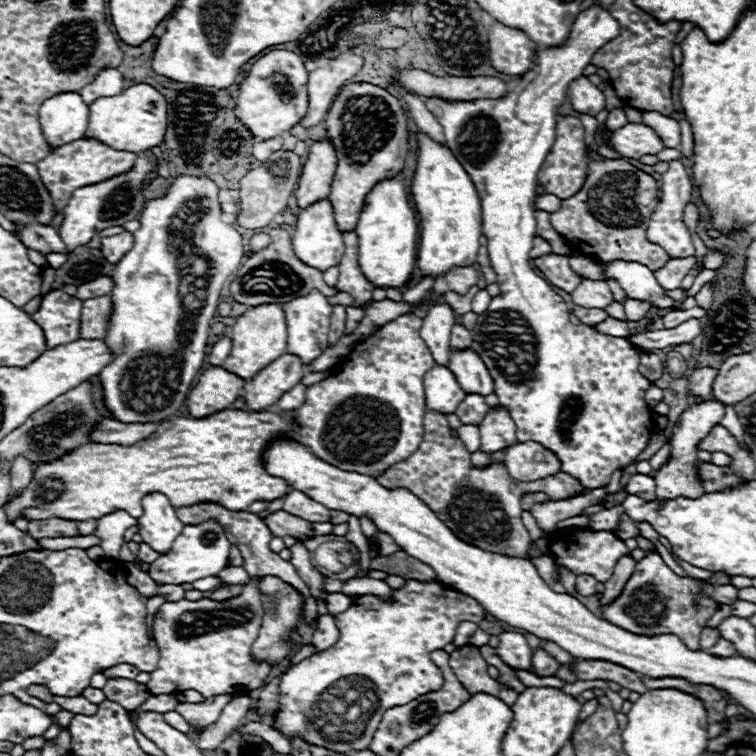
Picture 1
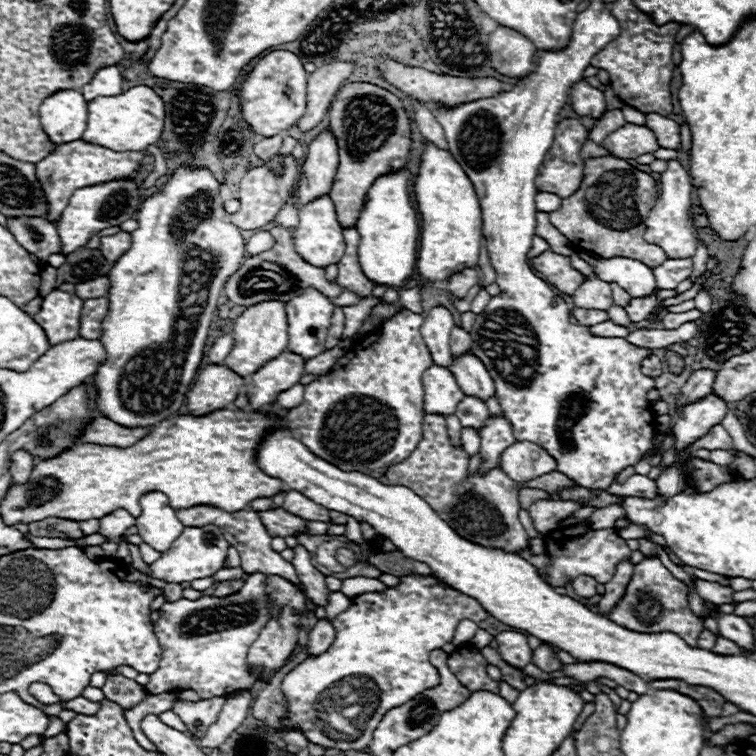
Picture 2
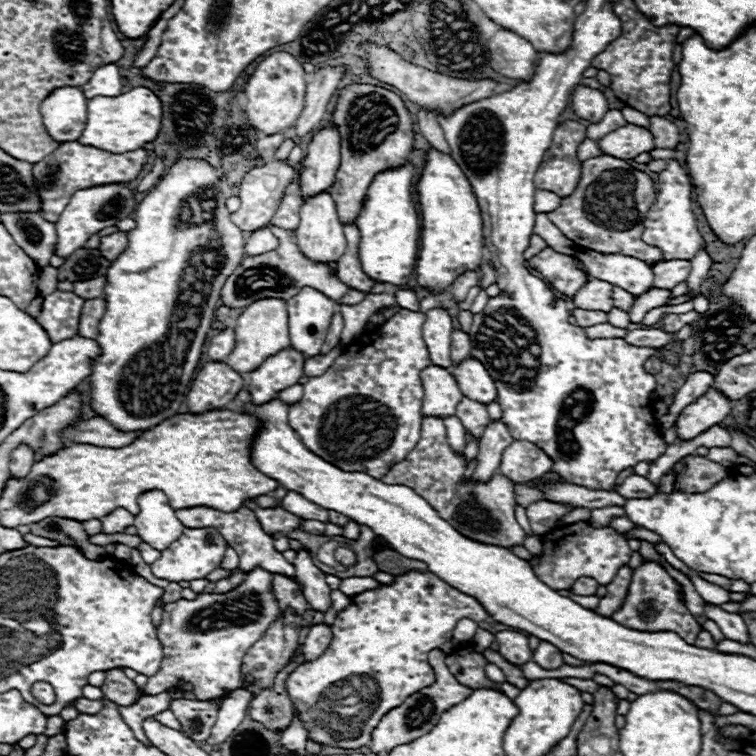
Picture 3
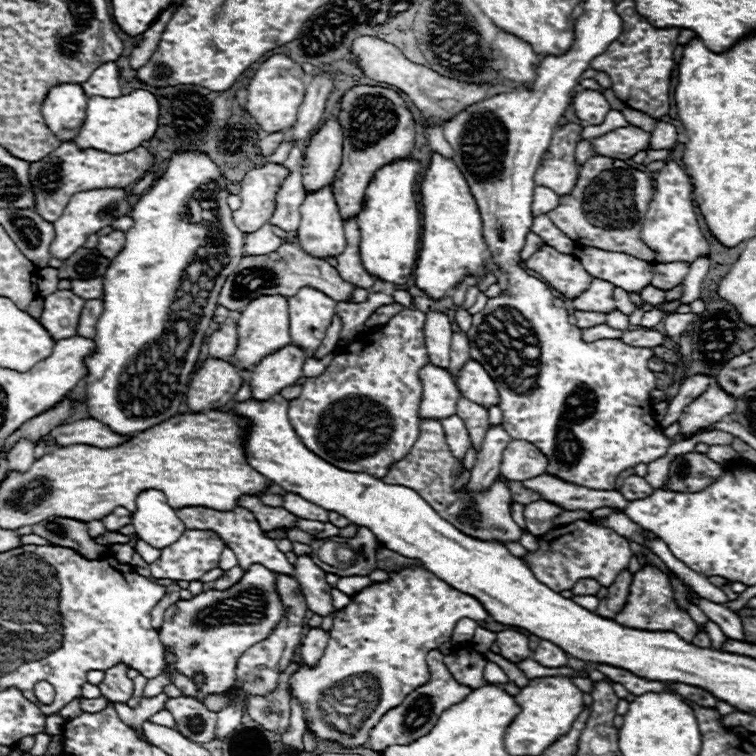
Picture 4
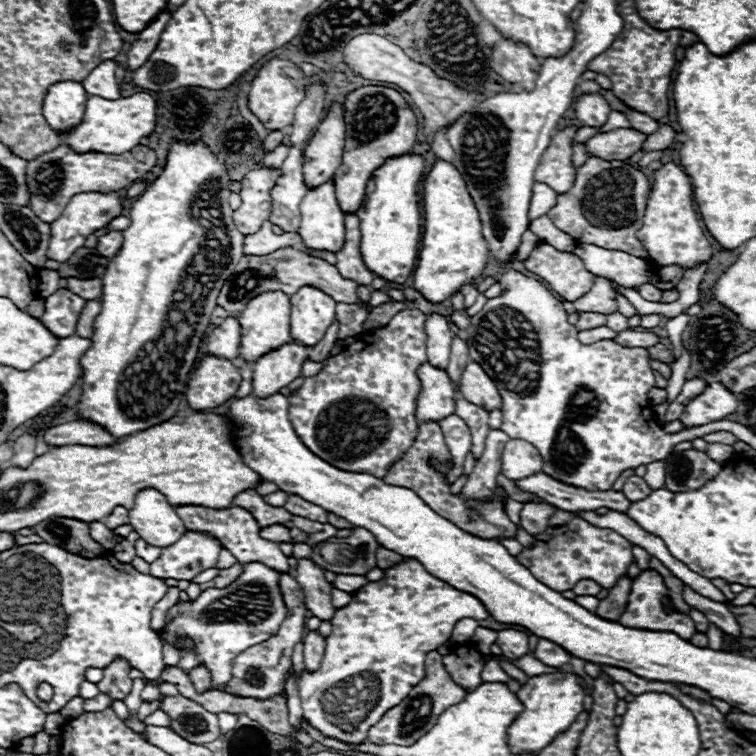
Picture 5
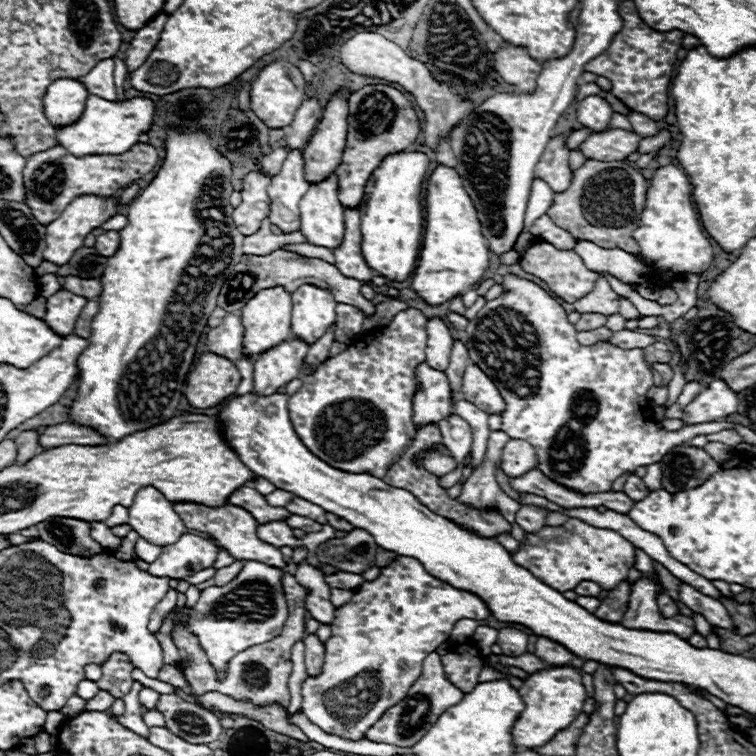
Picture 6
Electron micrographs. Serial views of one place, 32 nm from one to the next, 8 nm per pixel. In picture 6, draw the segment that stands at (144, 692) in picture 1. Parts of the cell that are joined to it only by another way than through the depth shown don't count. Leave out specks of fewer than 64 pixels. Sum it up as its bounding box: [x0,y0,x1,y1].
[98,654,134,698]

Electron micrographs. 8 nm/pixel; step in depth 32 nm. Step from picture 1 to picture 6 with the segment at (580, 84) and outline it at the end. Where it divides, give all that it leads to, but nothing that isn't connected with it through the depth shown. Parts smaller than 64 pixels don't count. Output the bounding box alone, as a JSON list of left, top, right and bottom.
[576,96,612,132]

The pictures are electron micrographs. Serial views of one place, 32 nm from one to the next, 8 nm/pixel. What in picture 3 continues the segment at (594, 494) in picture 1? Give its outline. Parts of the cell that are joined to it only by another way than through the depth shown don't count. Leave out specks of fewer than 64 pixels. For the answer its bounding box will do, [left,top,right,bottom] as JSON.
[526,500,574,534]

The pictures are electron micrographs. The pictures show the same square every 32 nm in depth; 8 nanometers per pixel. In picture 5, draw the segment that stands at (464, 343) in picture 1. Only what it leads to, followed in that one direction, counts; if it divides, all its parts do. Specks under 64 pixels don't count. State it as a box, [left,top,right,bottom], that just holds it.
[446,336,470,386]

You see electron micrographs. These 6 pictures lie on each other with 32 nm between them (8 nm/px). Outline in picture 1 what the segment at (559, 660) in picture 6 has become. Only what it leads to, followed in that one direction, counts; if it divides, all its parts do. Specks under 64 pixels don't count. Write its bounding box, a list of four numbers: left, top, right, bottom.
[532,650,560,676]

